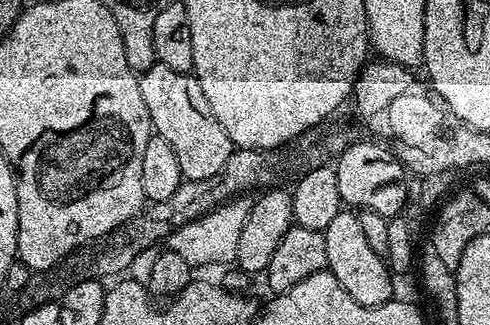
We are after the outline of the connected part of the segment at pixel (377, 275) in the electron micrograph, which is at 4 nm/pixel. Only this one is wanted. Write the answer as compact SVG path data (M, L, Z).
M344 209L333 217L331 224L323 232L325 237L325 253L327 254L327 266L331 274L341 281L341 285L357 301L366 307L376 307L387 303L393 298L391 291L391 279L393 272L387 266L384 256L373 253L369 241L365 241L365 233L361 230L361 221L354 210Z

